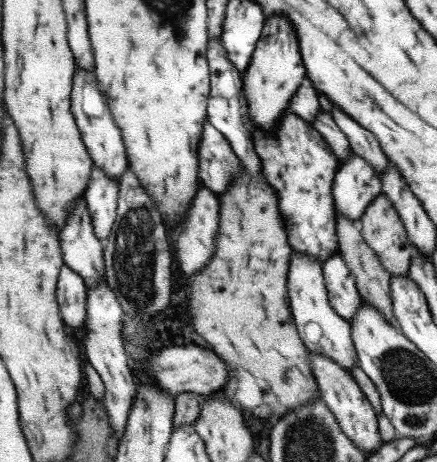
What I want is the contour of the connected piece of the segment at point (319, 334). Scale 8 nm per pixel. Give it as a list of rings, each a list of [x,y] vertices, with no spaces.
[[[292,251],[292,272],[288,272],[288,290],[292,292],[292,313],[295,328],[310,353],[320,353],[331,357],[336,364],[350,374],[351,367],[356,362],[356,353],[350,337],[349,322],[343,320],[339,313],[331,308],[330,299],[323,279],[323,267],[319,260],[304,253]]]

